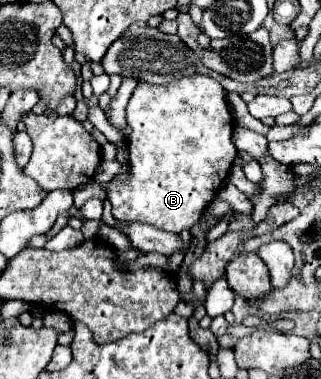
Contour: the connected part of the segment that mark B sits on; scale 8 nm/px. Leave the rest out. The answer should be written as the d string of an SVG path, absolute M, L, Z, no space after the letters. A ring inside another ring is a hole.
M189 75L189 77L179 77L171 83L165 83L165 85L151 85L151 83L139 83L139 87L133 91L129 103L127 103L127 125L131 127L131 135L129 135L129 169L131 173L127 175L125 181L111 181L107 183L107 197L113 205L113 217L119 219L119 221L141 221L141 223L149 223L157 229L163 229L163 231L169 231L169 233L181 233L185 229L191 229L203 215L203 205L207 205L207 201L211 201L211 197L215 197L217 189L221 187L221 183L227 179L229 171L231 171L231 165L233 165L233 159L237 157L237 149L231 141L231 133L233 133L233 117L229 113L229 107L227 107L227 101L225 101L225 89L223 85L213 79L213 77L207 77L207 75Z

